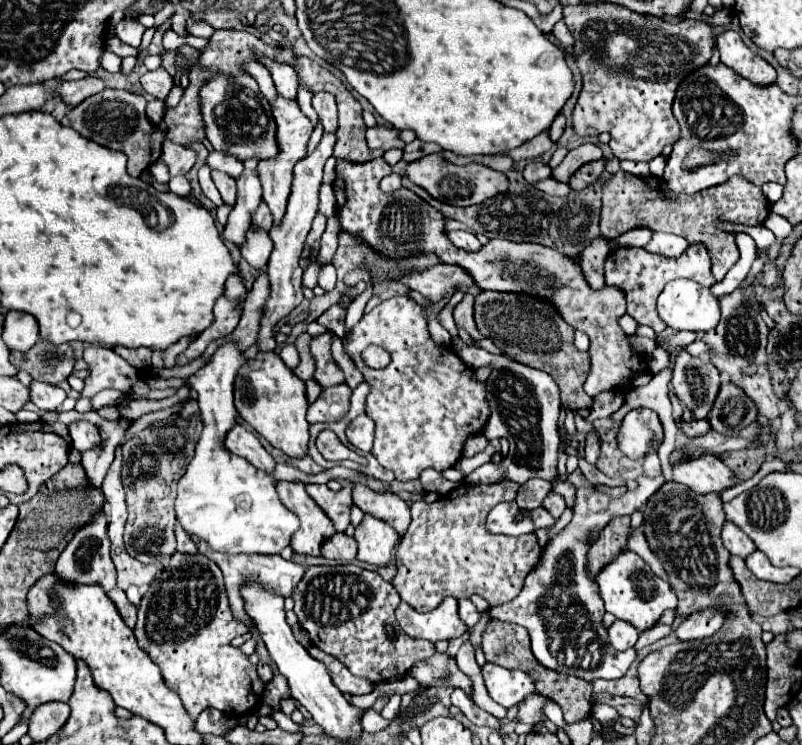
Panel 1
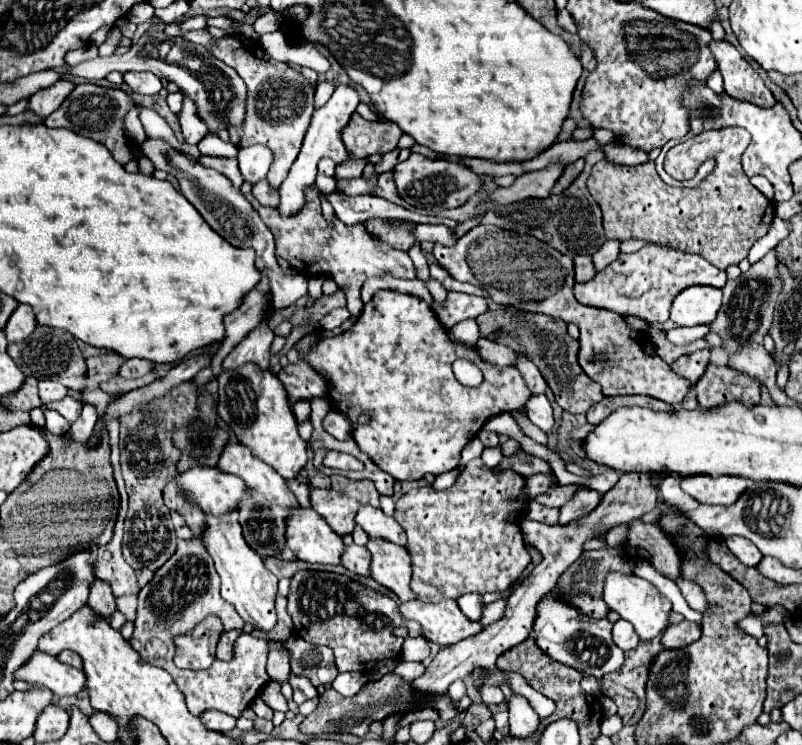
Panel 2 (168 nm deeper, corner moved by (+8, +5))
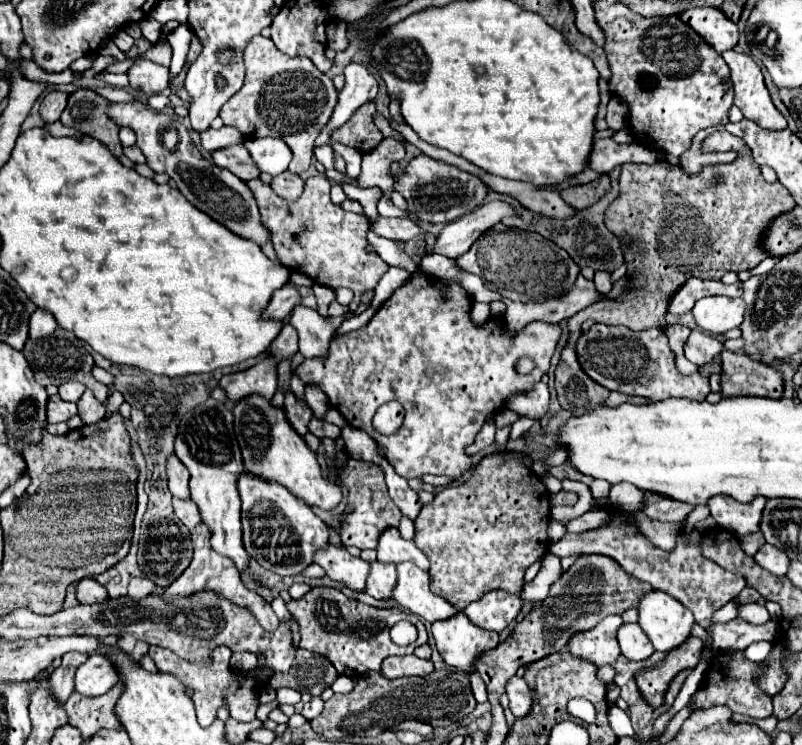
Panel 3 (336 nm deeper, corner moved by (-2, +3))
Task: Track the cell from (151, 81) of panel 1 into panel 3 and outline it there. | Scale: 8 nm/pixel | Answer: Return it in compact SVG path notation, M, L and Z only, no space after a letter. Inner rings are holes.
M144 59L136 61L130 67L128 77L130 77L130 87L140 93L146 93L146 95L162 93L170 81L166 67L152 63L152 61L144 61Z

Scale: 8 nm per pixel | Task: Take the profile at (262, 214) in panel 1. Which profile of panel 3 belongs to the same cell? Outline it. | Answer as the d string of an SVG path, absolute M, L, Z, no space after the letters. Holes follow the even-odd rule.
M284 171L284 173L280 173L278 177L272 179L270 187L284 201L296 201L300 197L302 189L304 189L304 181L298 175L292 175L292 173Z

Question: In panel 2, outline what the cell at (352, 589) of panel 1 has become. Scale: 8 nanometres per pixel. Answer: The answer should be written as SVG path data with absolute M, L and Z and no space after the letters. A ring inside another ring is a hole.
M298 571L292 577L290 593L288 593L288 615L292 617L294 631L298 637L302 637L308 643L314 645L326 645L334 651L336 667L338 671L370 671L374 665L386 657L400 657L402 651L402 637L394 637L392 629L406 625L410 637L420 637L422 627L416 621L408 621L400 615L398 603L392 601L388 595L382 595L378 591L372 591L352 579L346 579L344 575L336 573L324 573L324 571Z

